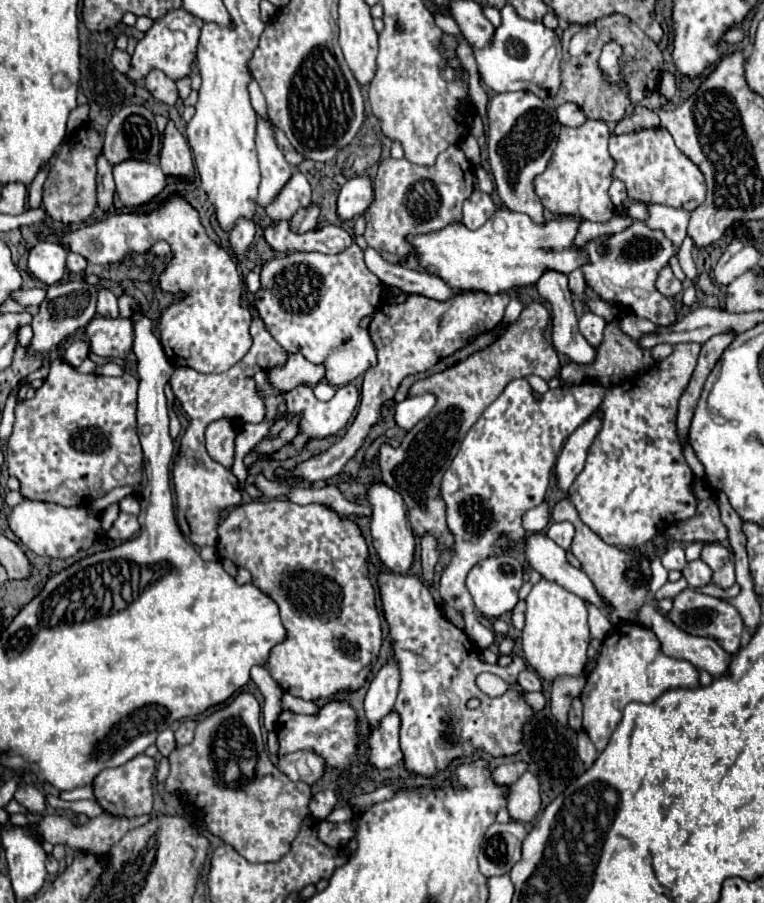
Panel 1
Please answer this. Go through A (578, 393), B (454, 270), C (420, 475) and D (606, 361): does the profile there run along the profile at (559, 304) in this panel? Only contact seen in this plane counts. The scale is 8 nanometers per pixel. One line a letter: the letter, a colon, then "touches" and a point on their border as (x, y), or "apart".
A: apart
B: touches (547, 272)
C: touches (555, 349)
D: touches (584, 364)

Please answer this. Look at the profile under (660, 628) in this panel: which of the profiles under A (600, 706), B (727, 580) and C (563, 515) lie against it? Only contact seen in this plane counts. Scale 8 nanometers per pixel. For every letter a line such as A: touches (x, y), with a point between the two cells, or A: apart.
A: touches (661, 648)
B: apart
C: touches (638, 609)

